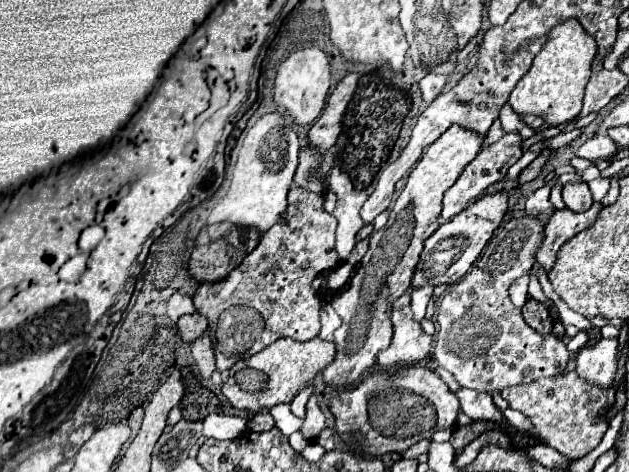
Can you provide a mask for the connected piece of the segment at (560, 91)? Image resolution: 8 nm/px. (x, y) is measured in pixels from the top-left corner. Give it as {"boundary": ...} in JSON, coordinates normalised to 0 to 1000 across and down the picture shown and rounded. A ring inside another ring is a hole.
{"boundary":[[[905,38],[876,59],[870,93],[847,123],[841,153],[825,169],[809,203],[809,225],[825,242],[863,246],[873,267],[895,263],[924,237],[930,182],[940,165],[940,131],[949,114],[949,89],[924,59],[914,38]]]}

